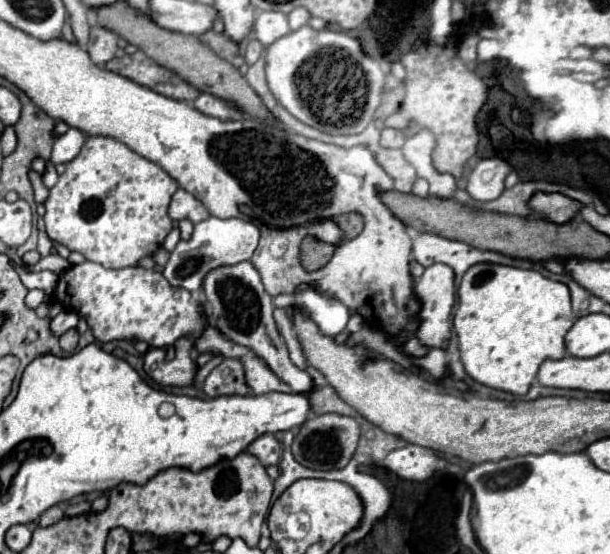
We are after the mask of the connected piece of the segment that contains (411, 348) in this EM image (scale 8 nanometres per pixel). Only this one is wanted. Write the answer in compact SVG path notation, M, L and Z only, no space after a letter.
M414 335L408 339L408 343L404 345L404 349L400 349L400 351L408 353L408 355L416 355L416 357L422 357L422 355L426 355L426 353L428 353L428 349L426 349L426 347L422 347Z

